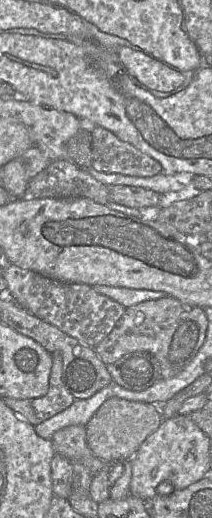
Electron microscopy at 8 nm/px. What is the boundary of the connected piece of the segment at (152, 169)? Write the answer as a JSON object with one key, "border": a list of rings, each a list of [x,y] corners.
{"border":[[[89,126],[91,164],[95,171],[117,173],[134,177],[152,177],[160,174],[161,164],[149,155],[120,140],[111,131]]]}

